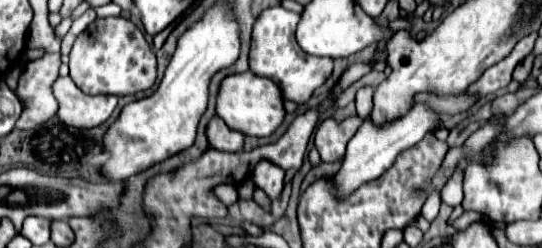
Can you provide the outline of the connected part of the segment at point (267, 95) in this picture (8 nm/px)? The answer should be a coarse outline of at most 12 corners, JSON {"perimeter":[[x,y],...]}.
{"perimeter":[[251,71],[219,83],[215,111],[231,129],[271,135],[281,89]]}

